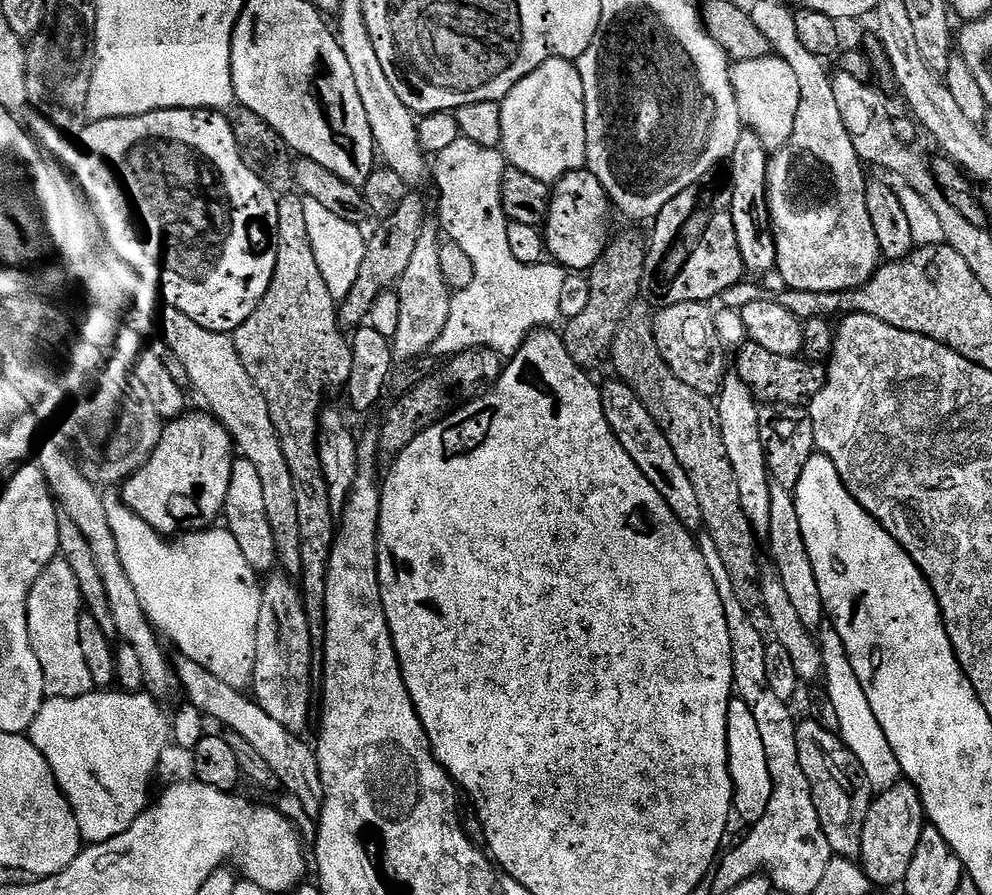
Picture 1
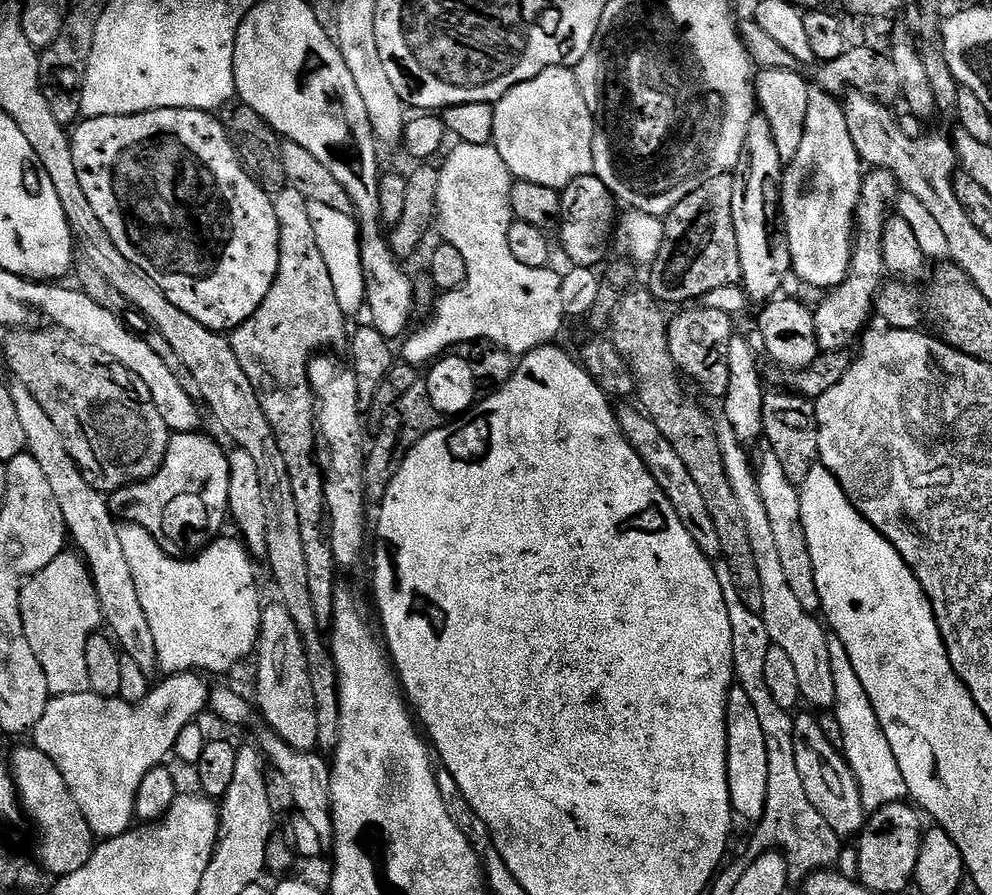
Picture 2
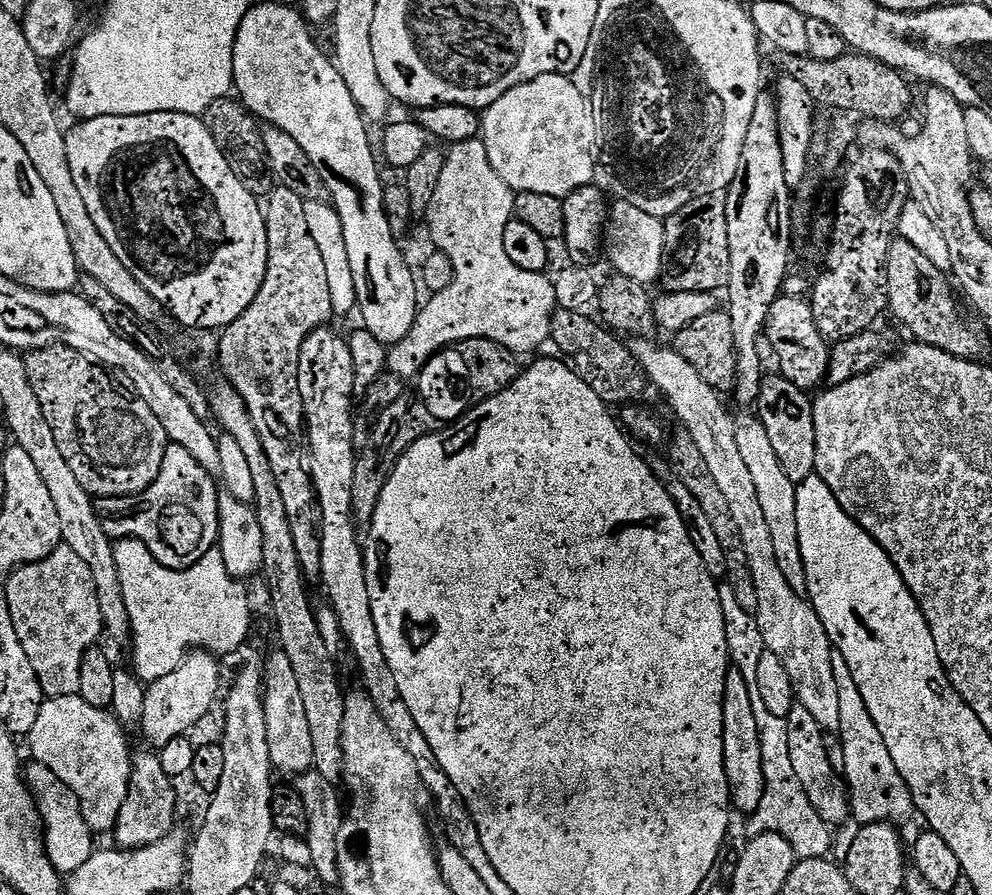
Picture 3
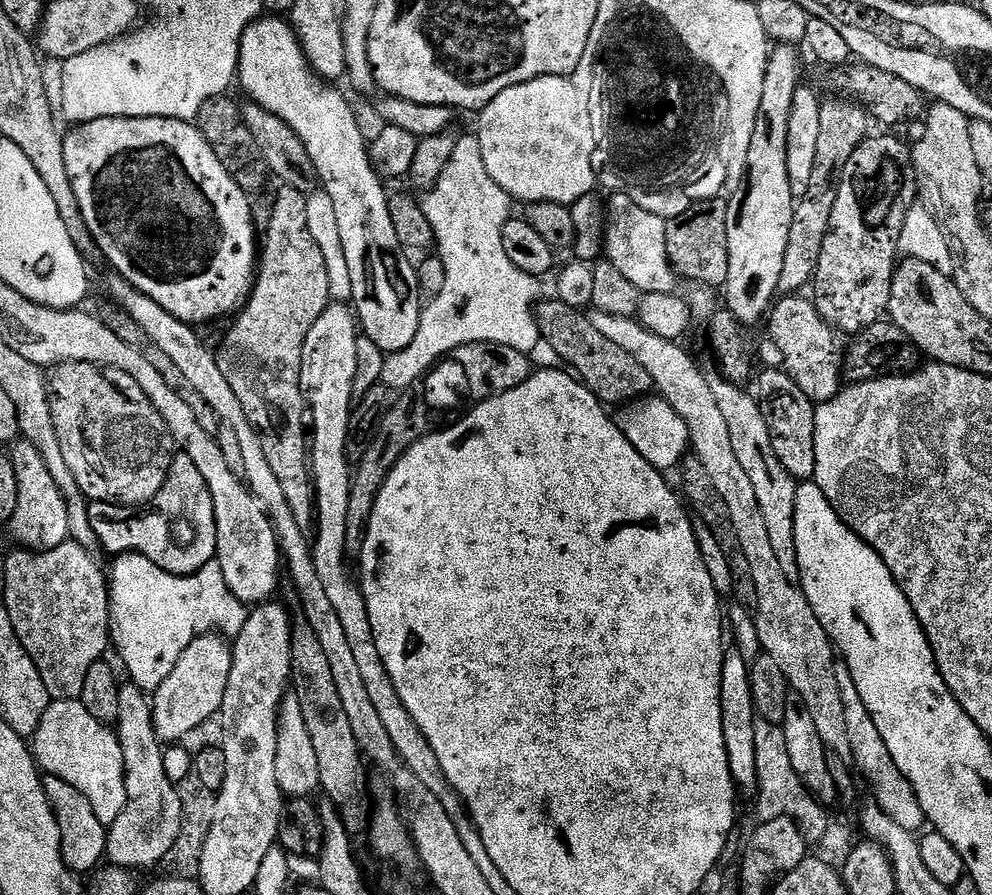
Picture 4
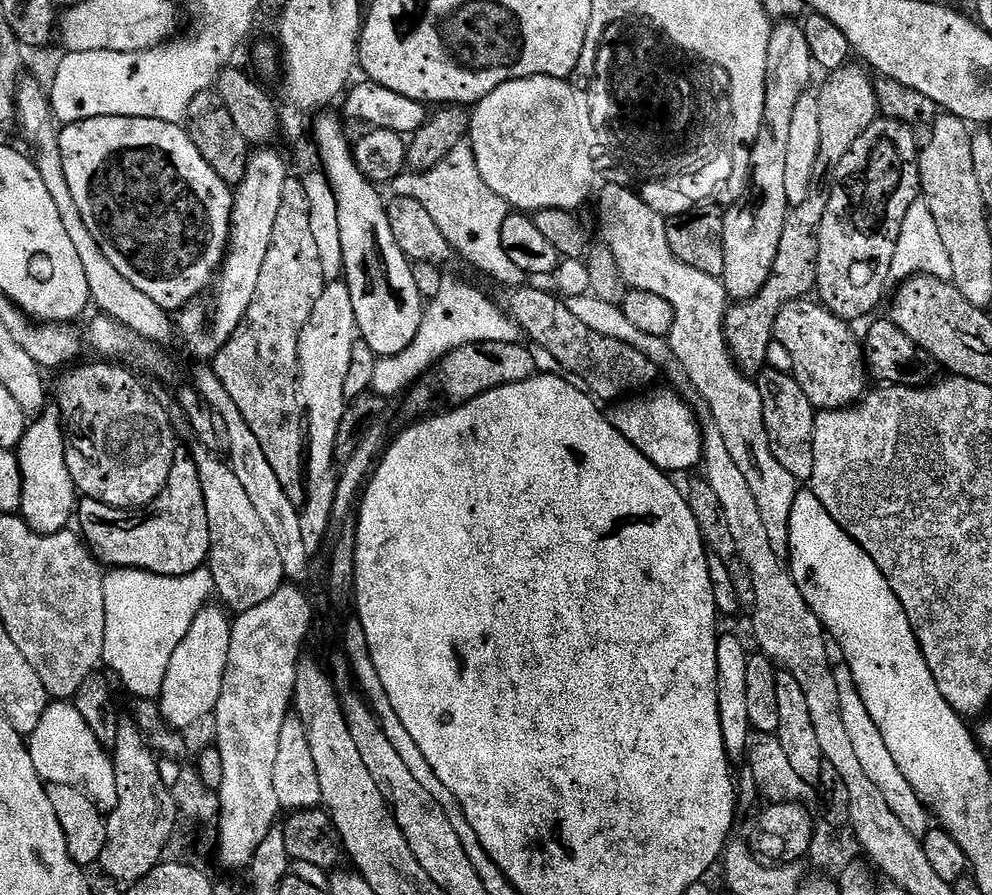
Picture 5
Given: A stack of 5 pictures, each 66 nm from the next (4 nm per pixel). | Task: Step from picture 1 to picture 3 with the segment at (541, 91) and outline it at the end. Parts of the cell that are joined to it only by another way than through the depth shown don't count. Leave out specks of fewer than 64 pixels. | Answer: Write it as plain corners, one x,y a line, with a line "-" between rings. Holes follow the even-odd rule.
546,74
534,78
530,82
520,84
517,88
511,88
506,94
502,94
502,98
495,100
489,108
483,109
482,112
482,139
486,146
486,152
490,154
491,165
494,170
498,170
498,176
502,178
502,182
506,182
515,193
530,192
534,194
550,194
551,196
559,196
561,198
568,196
574,190
584,188
588,184
593,183
598,176
598,125
596,122
596,112
592,108
592,102
589,93
583,92
578,85
572,81
567,75

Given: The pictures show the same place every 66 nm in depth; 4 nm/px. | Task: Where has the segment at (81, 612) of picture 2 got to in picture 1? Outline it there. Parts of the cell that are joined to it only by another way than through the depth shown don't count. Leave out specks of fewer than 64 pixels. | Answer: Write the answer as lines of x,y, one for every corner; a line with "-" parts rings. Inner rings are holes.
62,558
52,560
38,574
28,595
28,629
34,654
42,666
44,695
48,698
78,698
93,691
90,670
82,655
82,642
78,642
78,624
85,611
78,578
70,562

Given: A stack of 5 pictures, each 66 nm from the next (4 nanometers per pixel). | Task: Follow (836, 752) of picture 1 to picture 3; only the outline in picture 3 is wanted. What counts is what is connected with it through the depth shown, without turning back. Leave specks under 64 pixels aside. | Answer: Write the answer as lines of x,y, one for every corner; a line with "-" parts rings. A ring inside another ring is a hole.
793,703
790,714
786,718
789,726
790,757
795,773
798,774
802,787
806,790
806,795
810,798
810,803
817,810
821,818
829,826
849,823
850,820
850,797
848,795
848,785
841,773
830,766
829,757
825,747
822,746
824,728
818,726
818,721
814,719
814,714
809,714
806,706

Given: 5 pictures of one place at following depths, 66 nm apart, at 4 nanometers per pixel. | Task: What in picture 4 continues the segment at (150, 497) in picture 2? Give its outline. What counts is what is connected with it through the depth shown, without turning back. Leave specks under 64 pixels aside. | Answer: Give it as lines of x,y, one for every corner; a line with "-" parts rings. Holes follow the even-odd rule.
173,455
166,482
162,490
158,490
151,504
139,508
94,500
89,503
88,513
90,526
94,526
94,534
98,538
100,548
112,552
113,557
121,556
124,552
140,552
146,558
150,558
150,562
175,576
192,576
198,570
202,570
202,566
213,563
216,559
214,498
210,498
210,486
206,486
206,478
202,478
198,466
194,466
193,460
186,455

